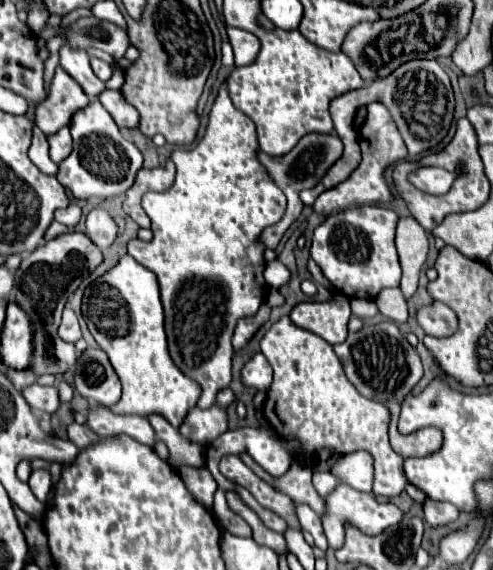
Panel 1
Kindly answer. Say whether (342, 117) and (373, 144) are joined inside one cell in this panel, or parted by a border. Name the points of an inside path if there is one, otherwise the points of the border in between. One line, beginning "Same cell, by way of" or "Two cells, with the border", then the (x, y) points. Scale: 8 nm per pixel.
Two cells, with the border (316, 200), (323, 192), (347, 180), (359, 167), (359, 164), (361, 164), (362, 152), (361, 146), (359, 146), (360, 136), (358, 130)

